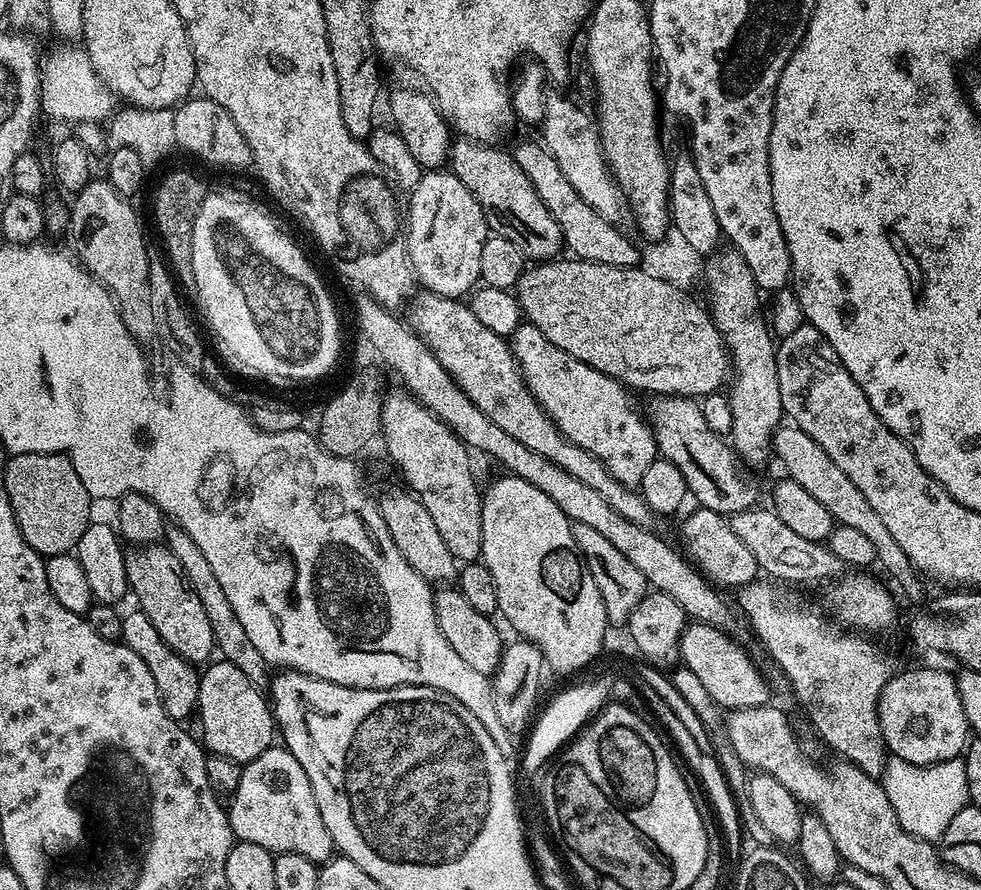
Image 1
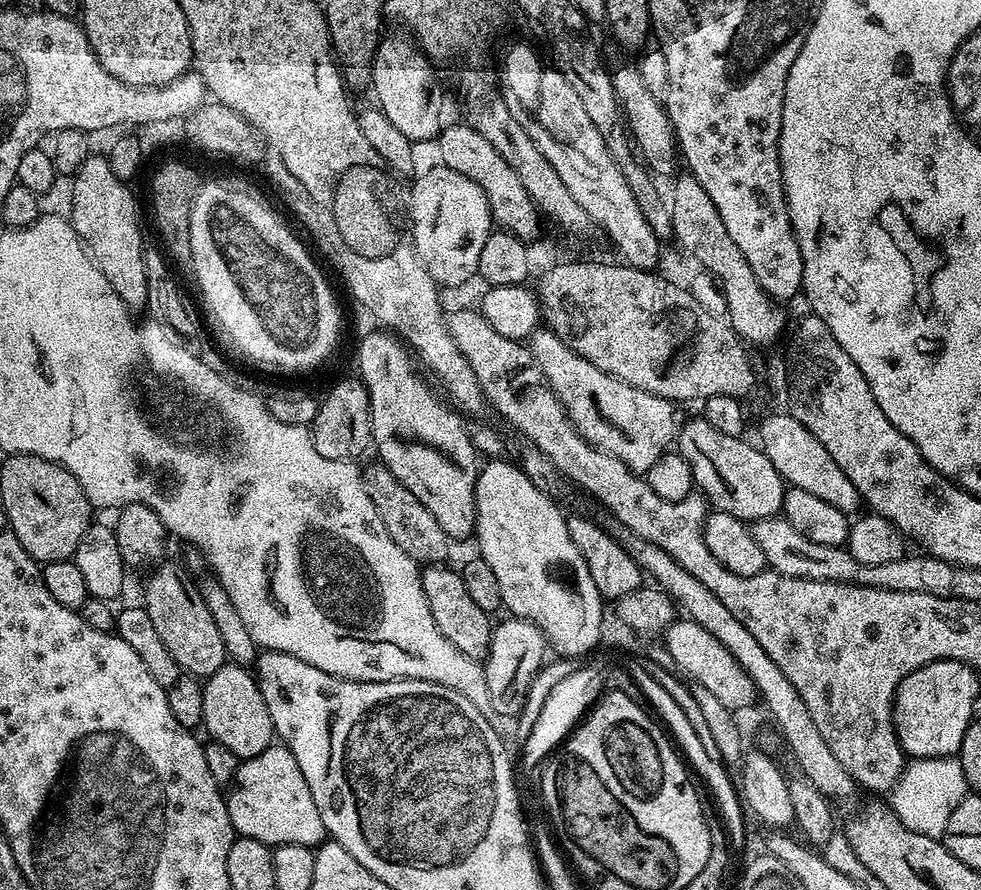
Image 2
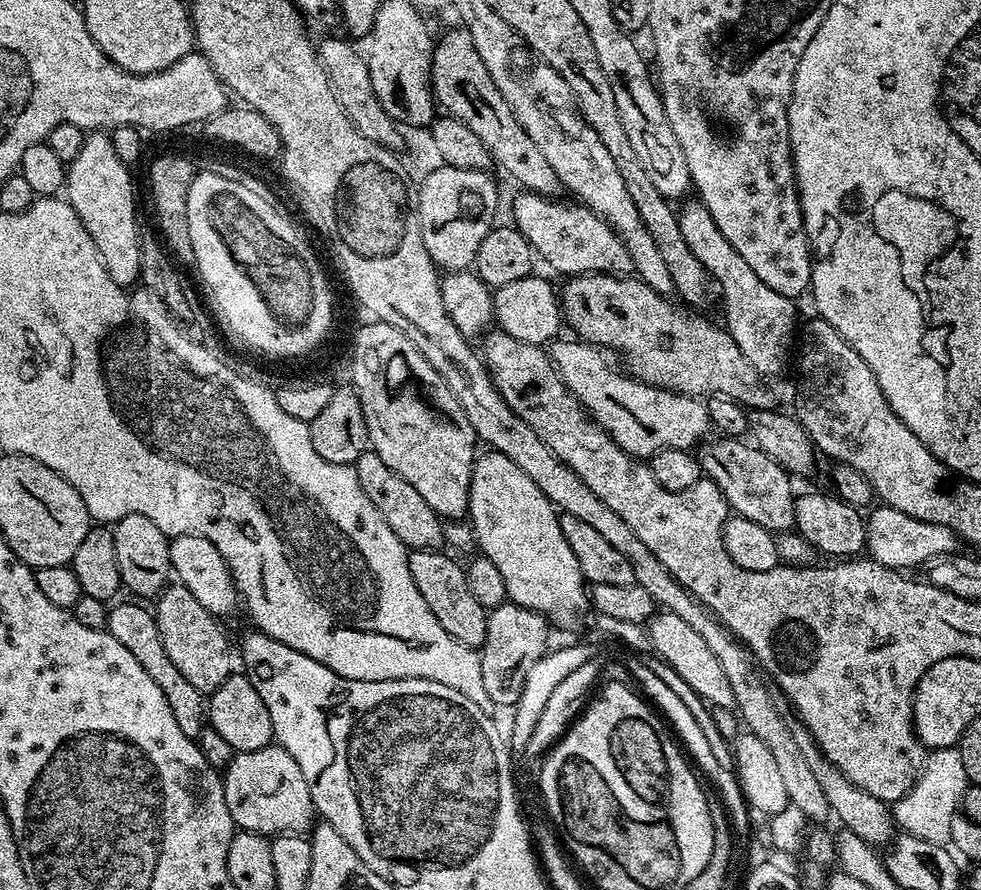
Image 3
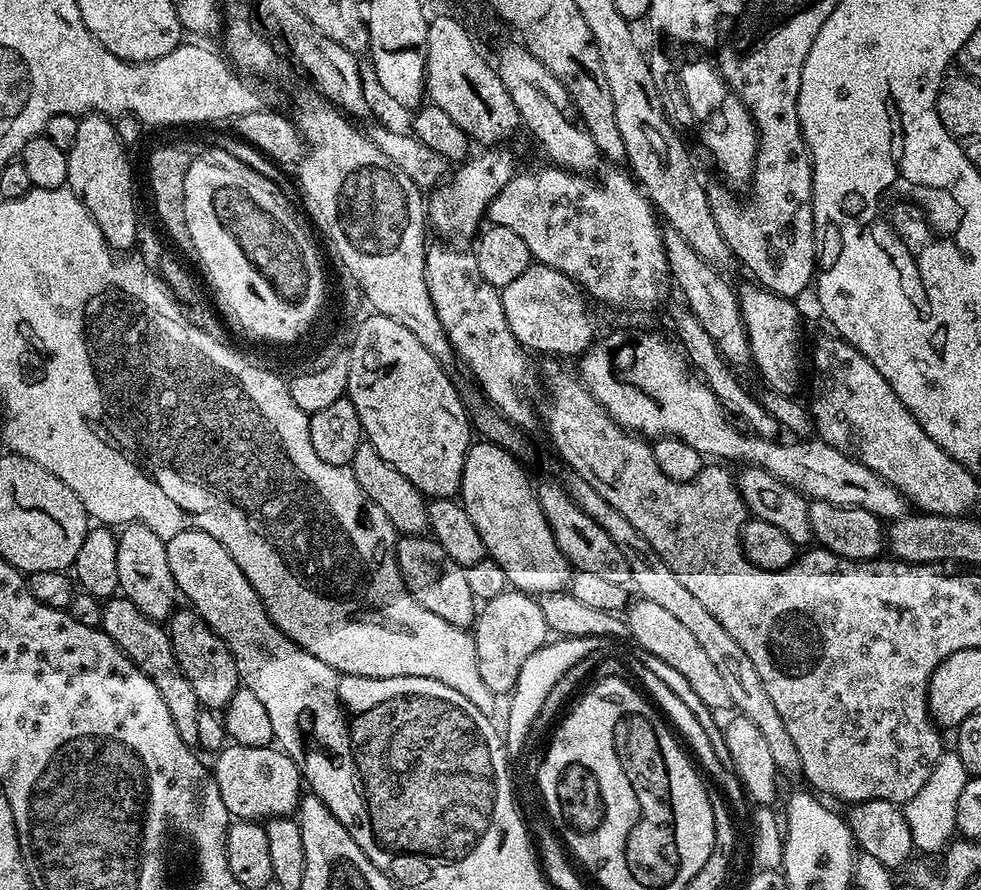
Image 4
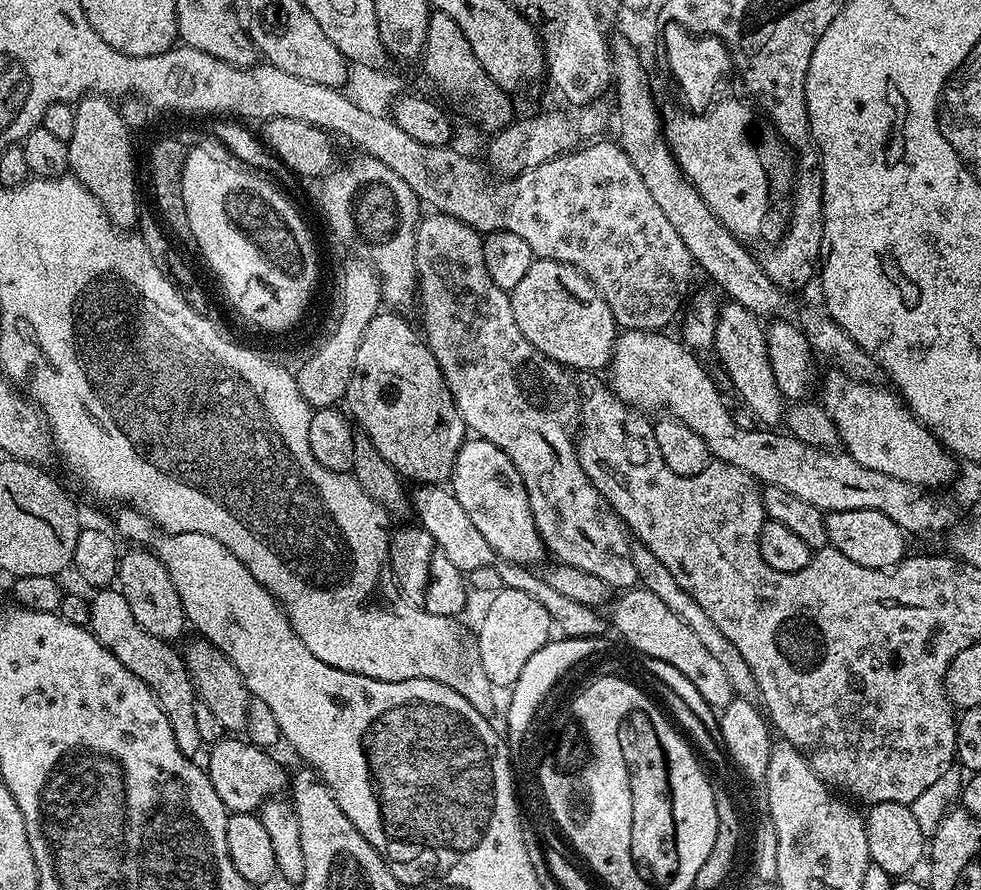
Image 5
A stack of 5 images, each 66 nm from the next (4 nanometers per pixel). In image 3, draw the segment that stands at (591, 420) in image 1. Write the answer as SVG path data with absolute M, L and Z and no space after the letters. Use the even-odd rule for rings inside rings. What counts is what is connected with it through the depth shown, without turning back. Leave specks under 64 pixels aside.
M557 338L550 344L550 359L556 365L561 380L576 395L578 402L588 411L596 425L606 429L614 438L614 442L622 446L622 450L629 452L632 457L650 458L663 448L692 450L709 435L708 405L703 399L684 396L680 392L671 392L665 388L656 388L652 384L643 384L631 374L623 376L618 369L608 365L608 360L604 357L607 355L597 345L585 344L576 338L564 339Z

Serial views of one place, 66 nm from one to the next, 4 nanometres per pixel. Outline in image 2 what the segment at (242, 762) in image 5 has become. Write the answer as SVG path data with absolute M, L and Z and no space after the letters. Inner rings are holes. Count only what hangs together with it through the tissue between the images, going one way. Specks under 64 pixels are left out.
M287 746L270 747L262 754L251 756L250 759L243 761L235 769L230 787L232 793L230 791L227 793L226 803L233 833L254 838L269 846L297 844L315 849L325 843L326 833L322 814L318 814L318 806L314 806L314 794L310 794L310 786L306 786L306 778L302 778L302 766L298 766L294 754Z

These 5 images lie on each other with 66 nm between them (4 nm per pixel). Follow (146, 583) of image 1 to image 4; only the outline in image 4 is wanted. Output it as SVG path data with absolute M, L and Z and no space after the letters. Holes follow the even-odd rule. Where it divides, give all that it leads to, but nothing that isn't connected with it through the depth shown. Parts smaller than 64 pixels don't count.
M188 606L177 607L168 617L166 627L174 650L174 658L178 658L182 674L186 674L190 686L194 686L198 702L208 710L223 710L230 702L230 698L234 698L236 691L242 687L236 663L226 642L218 638L216 631Z

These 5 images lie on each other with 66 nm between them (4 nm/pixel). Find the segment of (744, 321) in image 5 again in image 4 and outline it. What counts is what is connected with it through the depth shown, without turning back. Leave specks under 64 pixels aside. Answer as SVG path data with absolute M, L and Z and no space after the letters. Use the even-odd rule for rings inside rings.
M669 226L663 229L663 234L664 253L668 262L670 280L672 276L673 282L676 283L673 285L686 298L690 310L698 318L698 322L704 327L706 334L710 334L710 338L714 338L721 356L733 366L751 365L753 361L750 338L747 336L747 328L740 312L740 298L737 289L735 287L732 289L716 273L719 271L704 261L690 246L690 242L686 242L686 238L682 238L682 234L678 234Z

